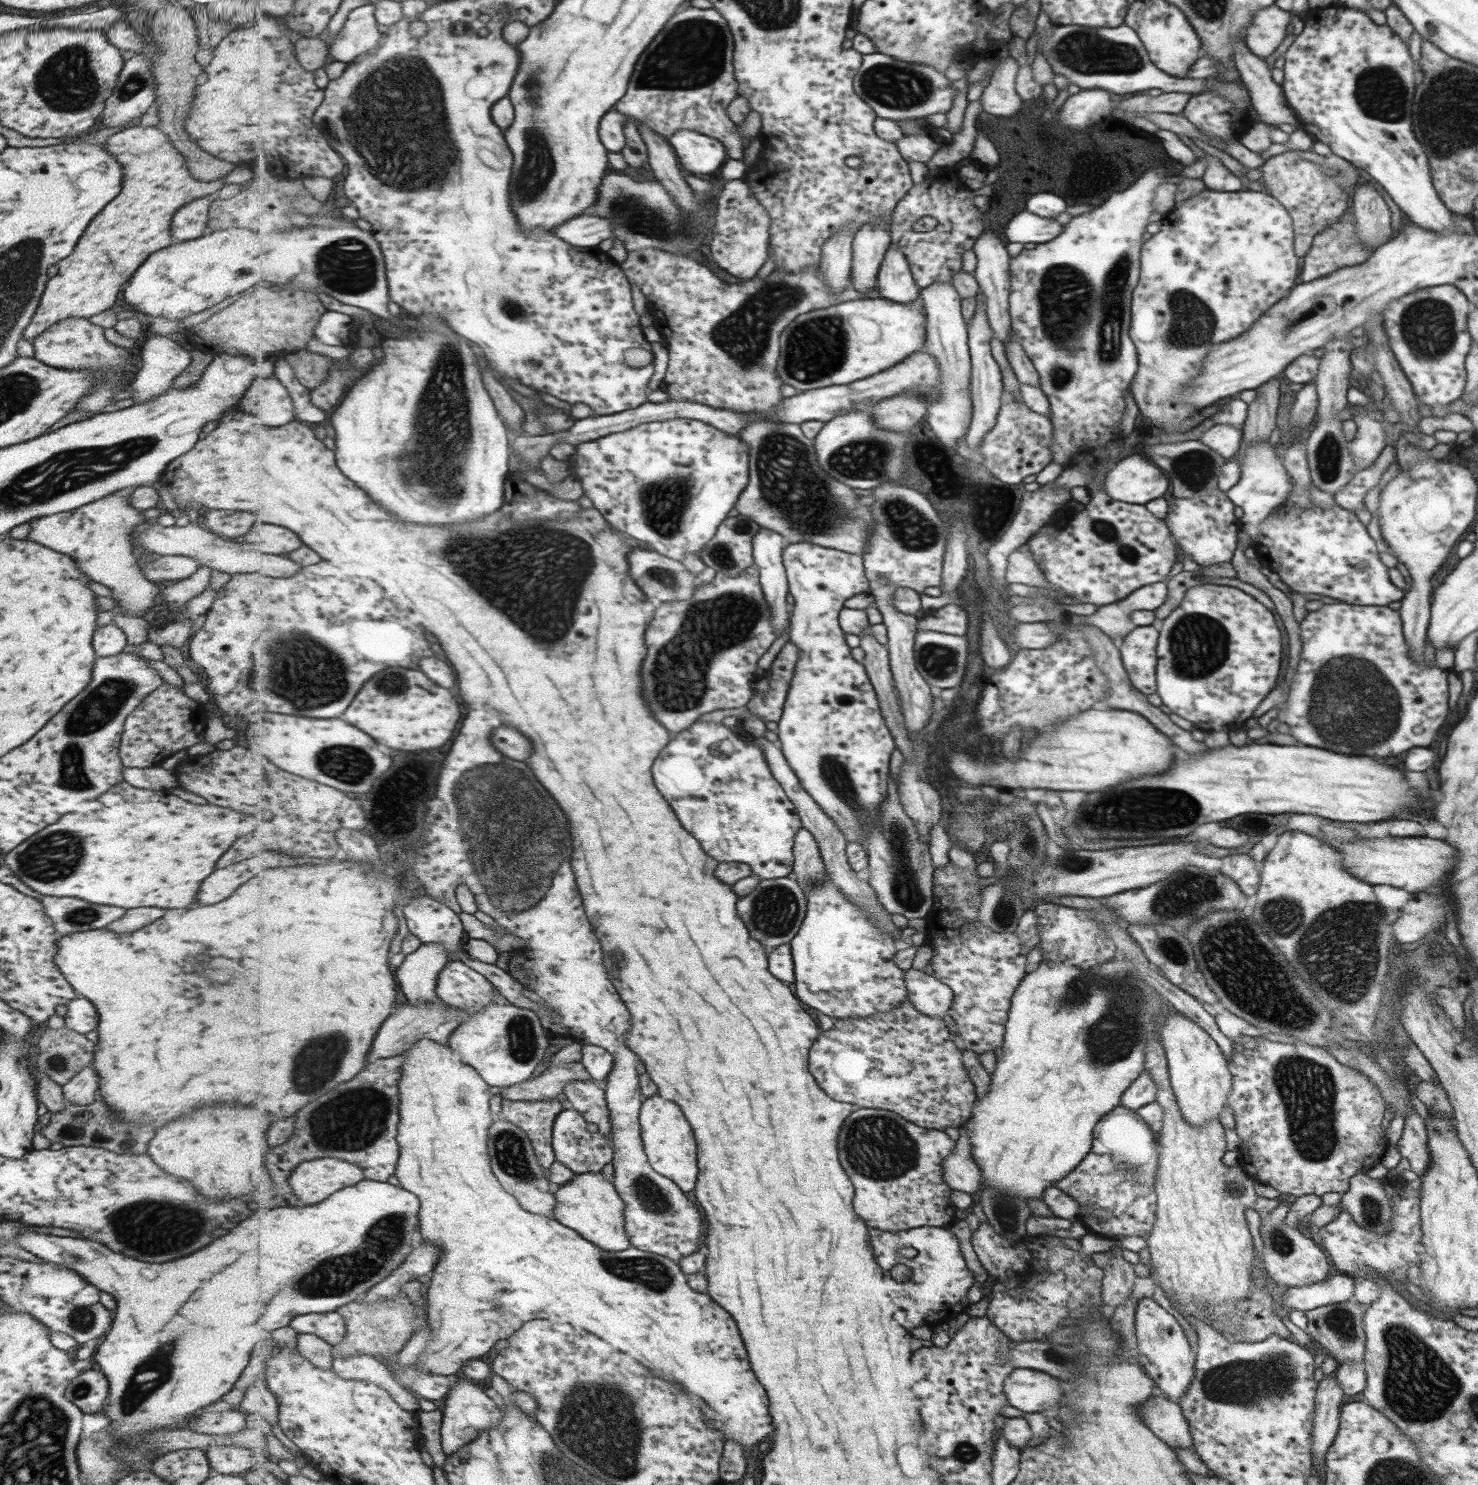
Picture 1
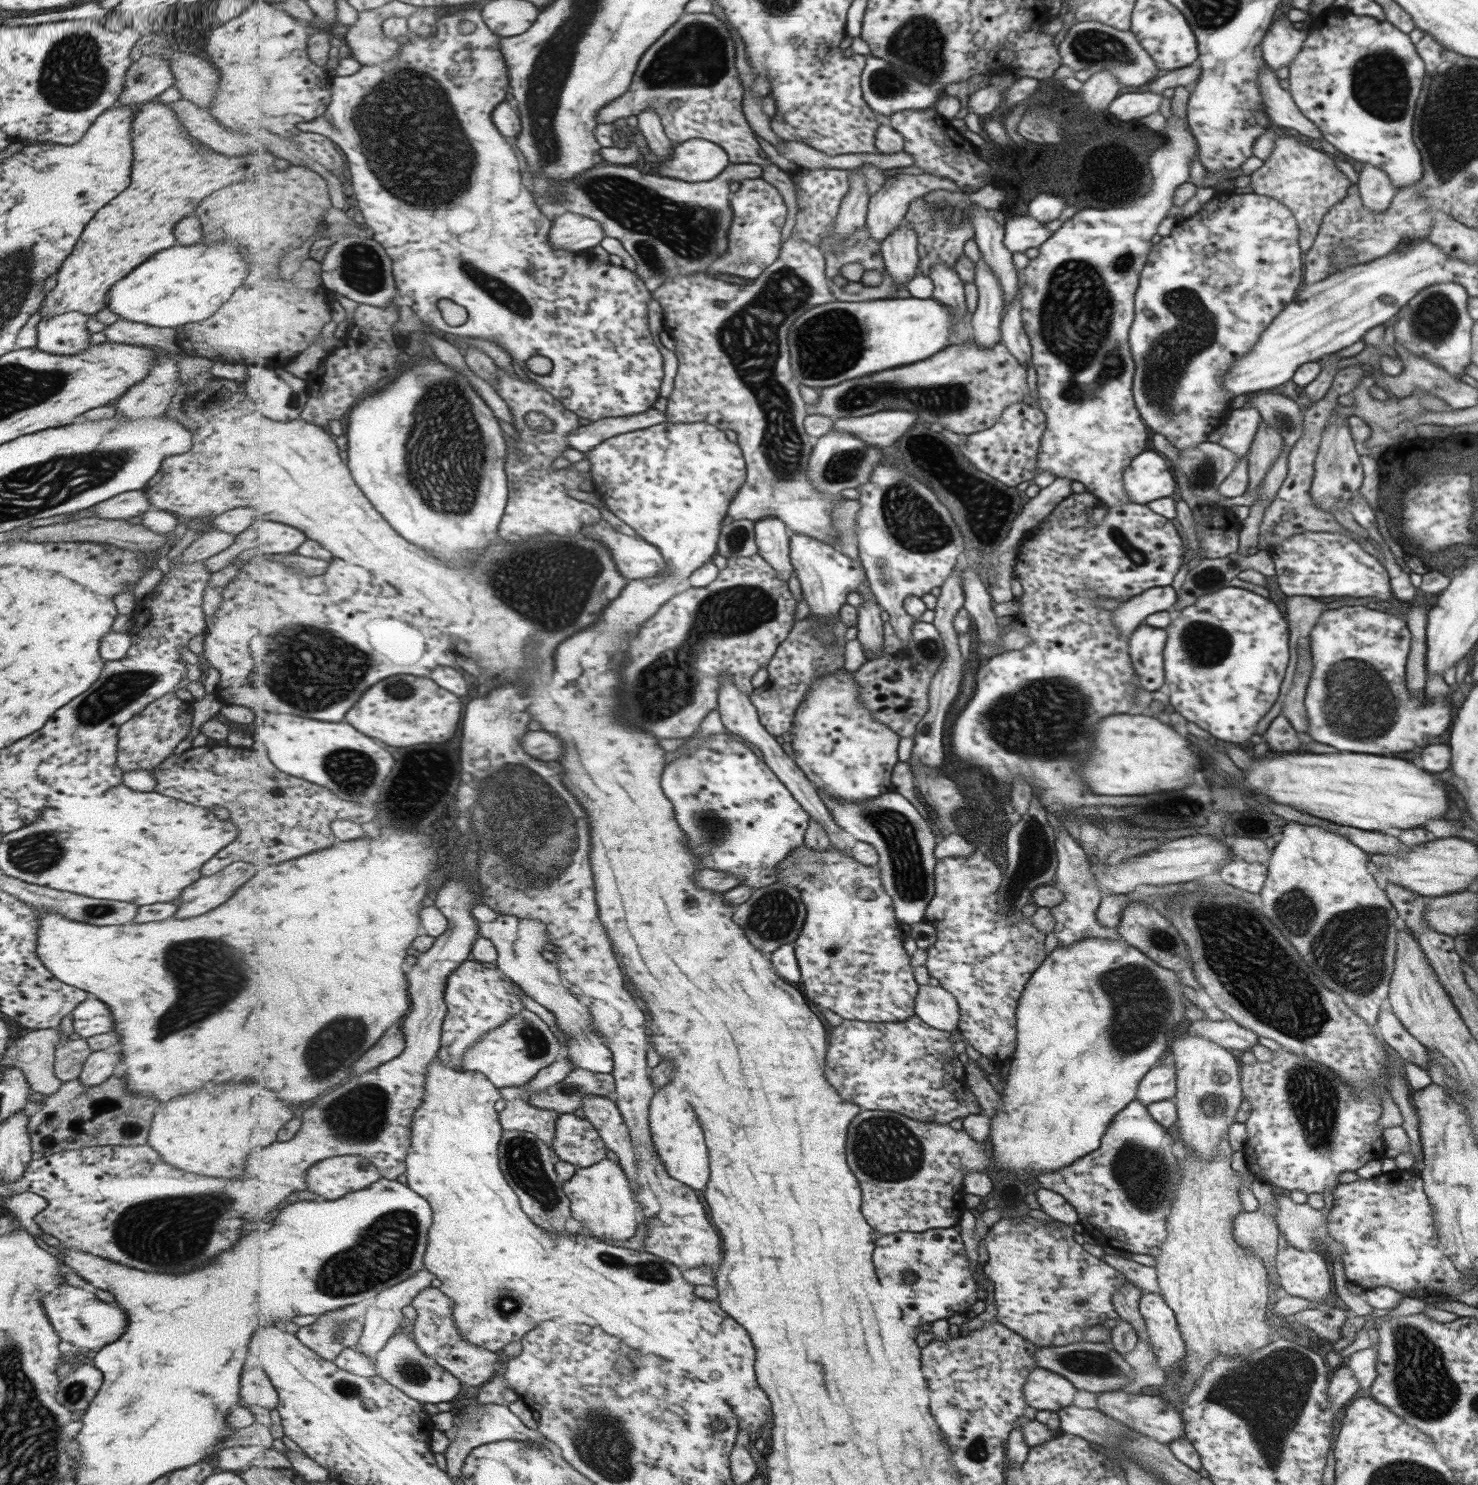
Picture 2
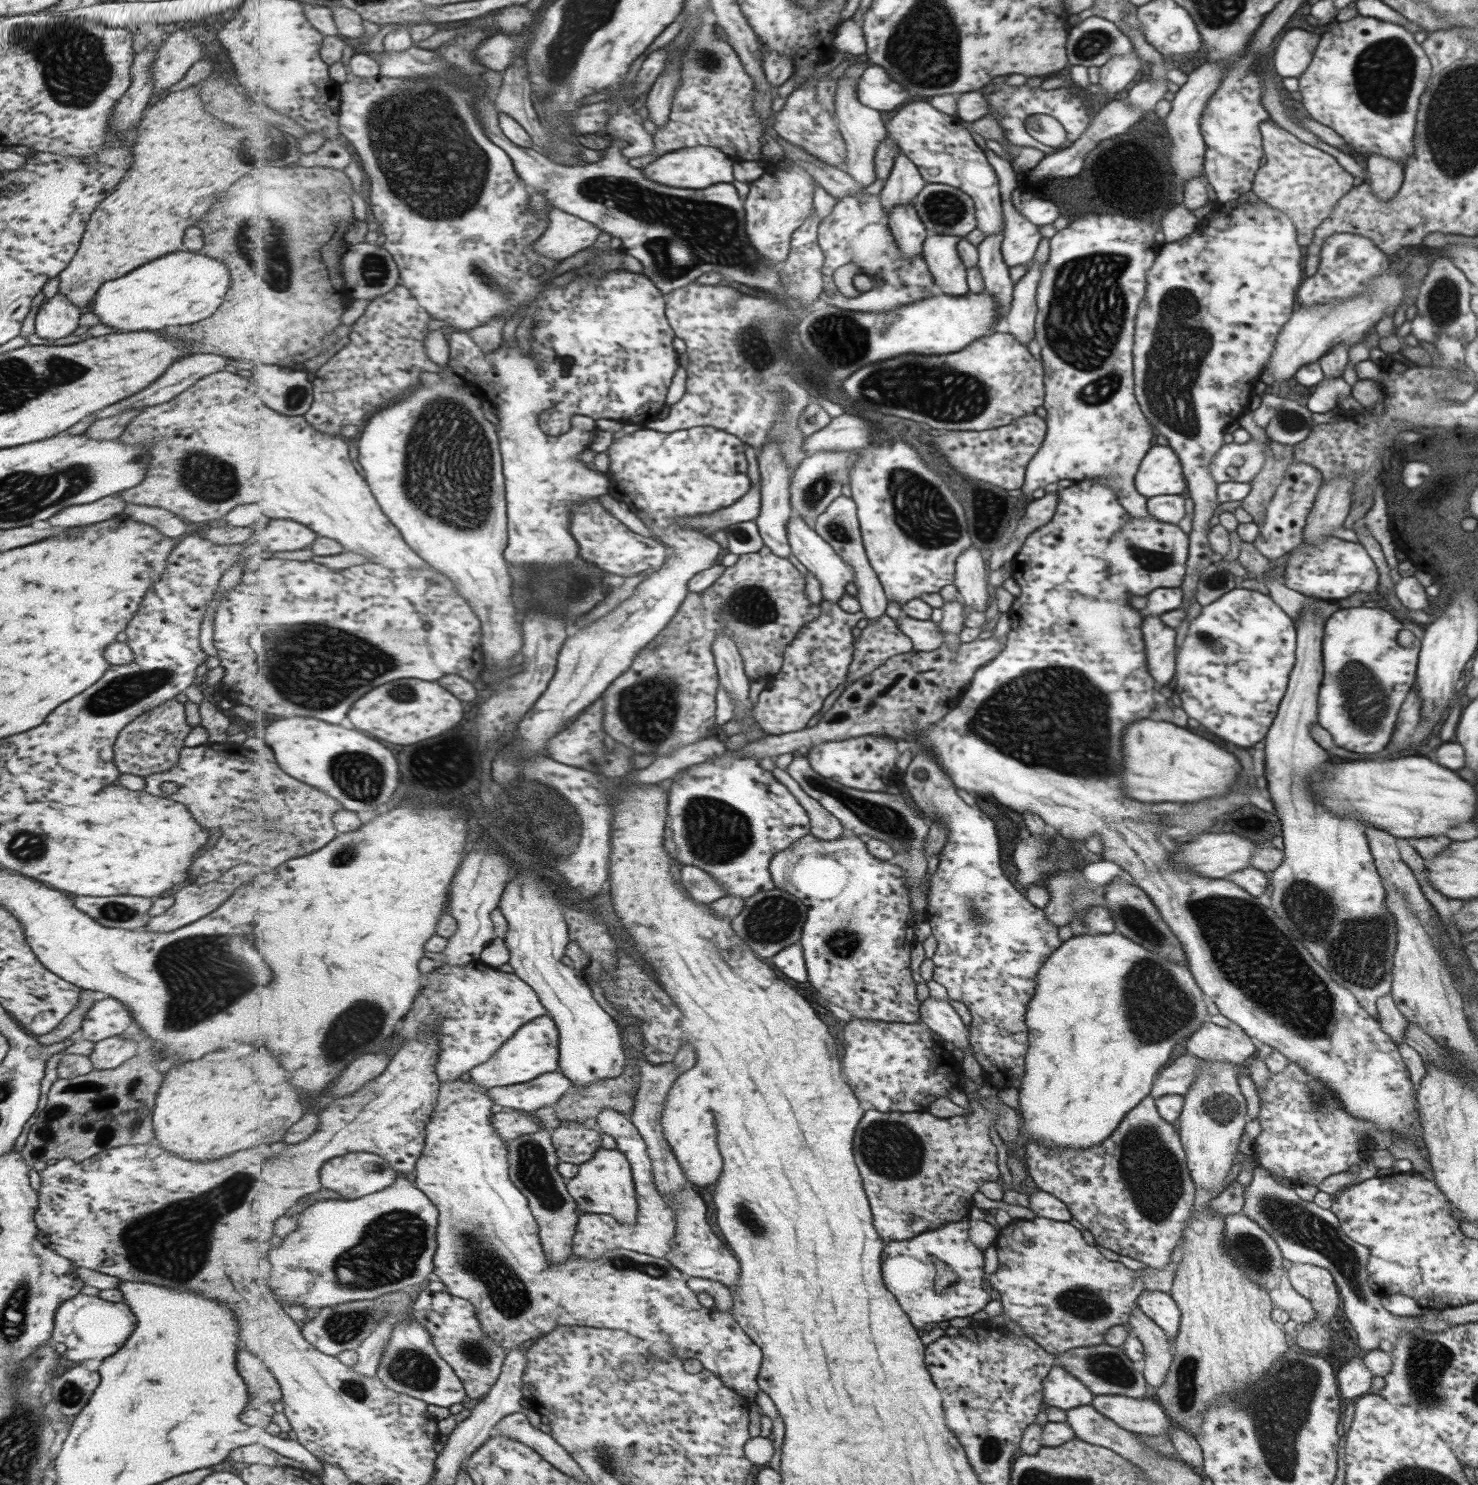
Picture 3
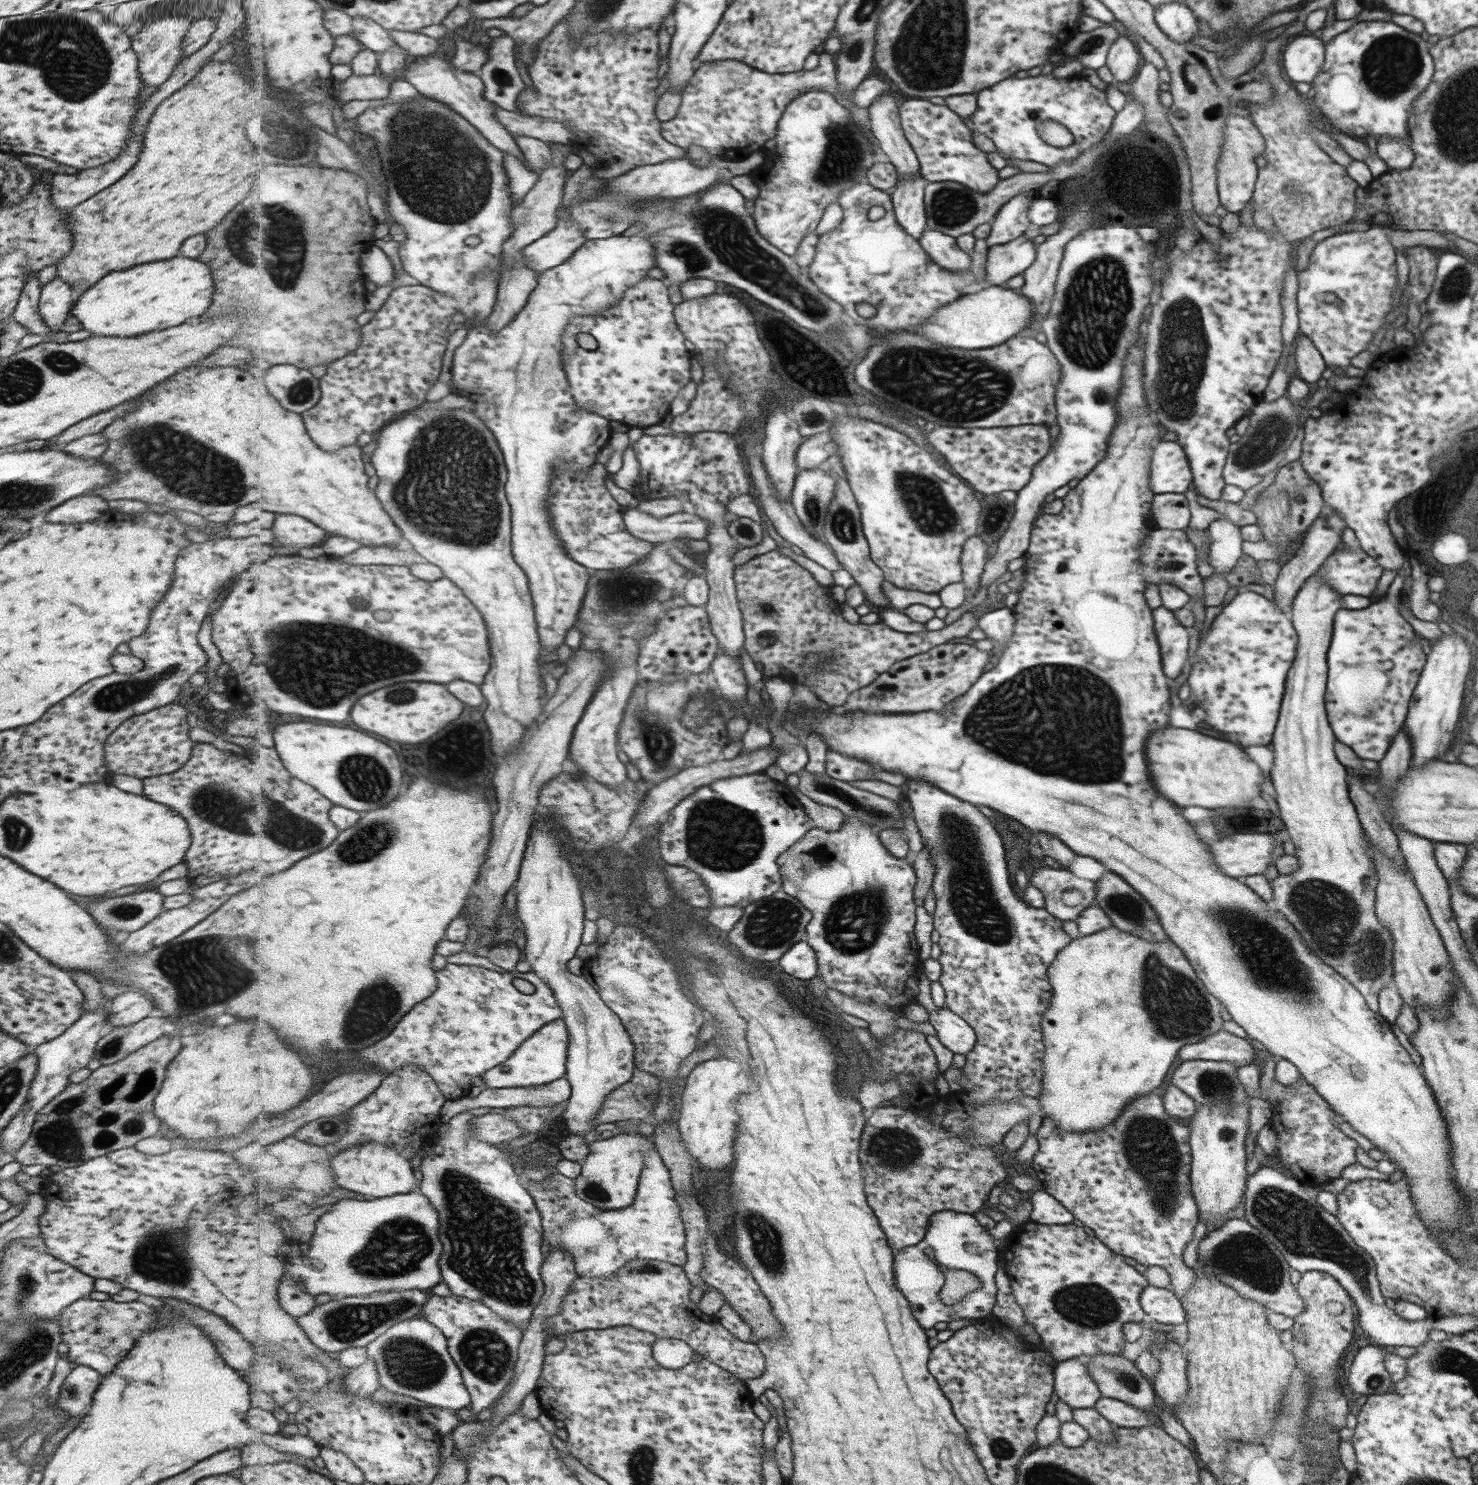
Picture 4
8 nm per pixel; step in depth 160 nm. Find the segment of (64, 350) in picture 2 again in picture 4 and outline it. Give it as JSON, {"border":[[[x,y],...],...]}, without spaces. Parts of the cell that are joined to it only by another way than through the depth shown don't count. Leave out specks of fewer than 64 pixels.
{"border":[[[53,277],[40,286],[37,312],[43,326],[51,332],[61,332],[63,322],[71,315],[71,307],[80,294],[59,277]]]}

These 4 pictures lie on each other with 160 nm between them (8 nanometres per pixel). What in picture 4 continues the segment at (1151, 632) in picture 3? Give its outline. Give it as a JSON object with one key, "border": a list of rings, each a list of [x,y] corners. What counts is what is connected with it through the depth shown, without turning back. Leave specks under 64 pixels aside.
{"border":[[[1167,607],[1155,608],[1155,626],[1159,626],[1159,642],[1163,642],[1163,654],[1167,654],[1167,678],[1175,678],[1187,660],[1189,634]]]}

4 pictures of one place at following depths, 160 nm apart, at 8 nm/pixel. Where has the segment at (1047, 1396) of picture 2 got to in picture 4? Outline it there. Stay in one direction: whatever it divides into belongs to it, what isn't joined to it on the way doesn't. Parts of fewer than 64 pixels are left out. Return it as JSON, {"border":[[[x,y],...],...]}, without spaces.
{"border":[[[1078,1357],[1058,1361],[1054,1370],[1055,1394],[1072,1410],[1092,1408],[1101,1397],[1083,1359]]]}

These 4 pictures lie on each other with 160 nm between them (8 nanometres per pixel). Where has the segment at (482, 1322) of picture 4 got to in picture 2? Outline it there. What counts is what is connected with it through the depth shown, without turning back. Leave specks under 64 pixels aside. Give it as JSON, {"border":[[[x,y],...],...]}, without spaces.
{"border":[[[430,1287],[415,1298],[412,1307],[417,1312],[412,1337],[425,1354],[450,1370],[451,1374],[459,1378],[463,1386],[482,1387],[492,1380],[495,1376],[495,1368],[497,1368],[497,1354],[487,1348],[475,1346],[461,1336],[461,1331],[453,1316],[455,1302],[451,1298],[447,1298],[439,1288]]]}

